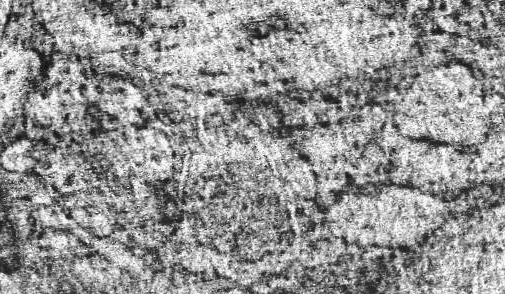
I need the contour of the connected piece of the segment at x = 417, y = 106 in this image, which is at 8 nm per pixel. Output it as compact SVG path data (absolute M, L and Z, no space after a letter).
M456 64L422 70L394 106L394 126L406 138L426 138L440 144L476 146L486 140L488 112L480 78Z

